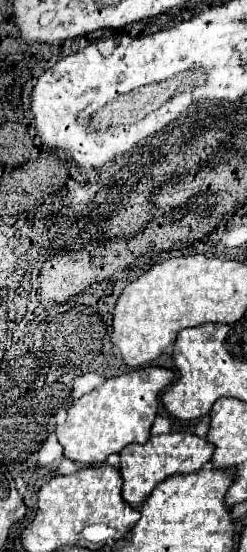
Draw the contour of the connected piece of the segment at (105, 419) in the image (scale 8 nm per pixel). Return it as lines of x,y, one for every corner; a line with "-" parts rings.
138,367
130,373
108,377
104,385
82,395
70,409
64,425
56,427
64,455
76,463
104,463
110,453
120,453
130,443
146,443
158,415
158,395
174,381
174,371
164,367

